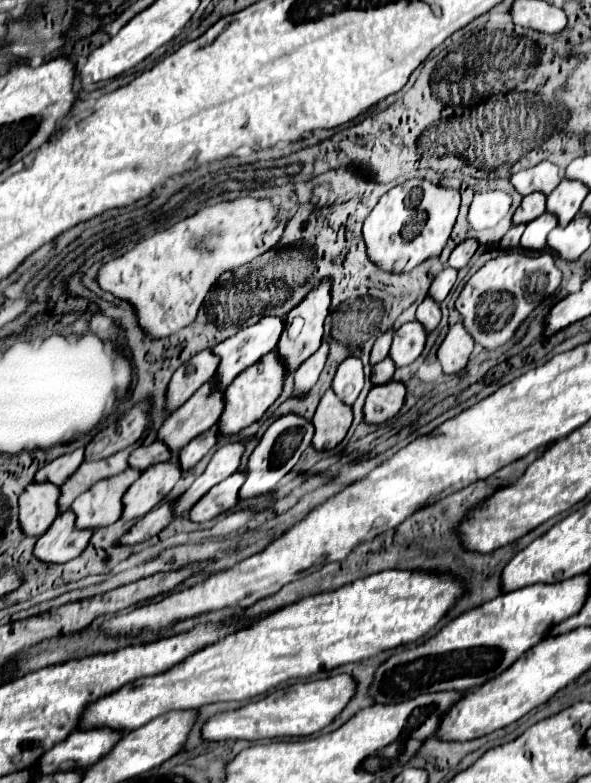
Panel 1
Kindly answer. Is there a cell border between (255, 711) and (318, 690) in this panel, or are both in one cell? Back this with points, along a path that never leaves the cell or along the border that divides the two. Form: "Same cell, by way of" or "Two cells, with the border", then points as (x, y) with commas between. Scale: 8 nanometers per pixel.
Same cell, by way of (289, 708)

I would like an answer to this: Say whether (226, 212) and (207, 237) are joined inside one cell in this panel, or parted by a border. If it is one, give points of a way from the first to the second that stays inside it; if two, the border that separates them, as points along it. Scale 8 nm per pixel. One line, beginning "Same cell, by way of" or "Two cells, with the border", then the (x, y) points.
Same cell, by way of (208, 229)

